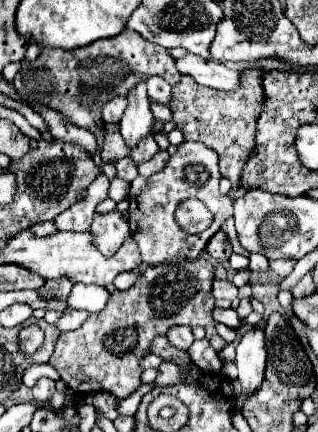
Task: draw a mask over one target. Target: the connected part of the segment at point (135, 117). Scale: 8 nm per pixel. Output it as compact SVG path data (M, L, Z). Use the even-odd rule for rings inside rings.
M144 83L128 93L128 107L120 121L120 135L128 147L136 147L142 139L154 133L154 117L150 113L150 101Z

